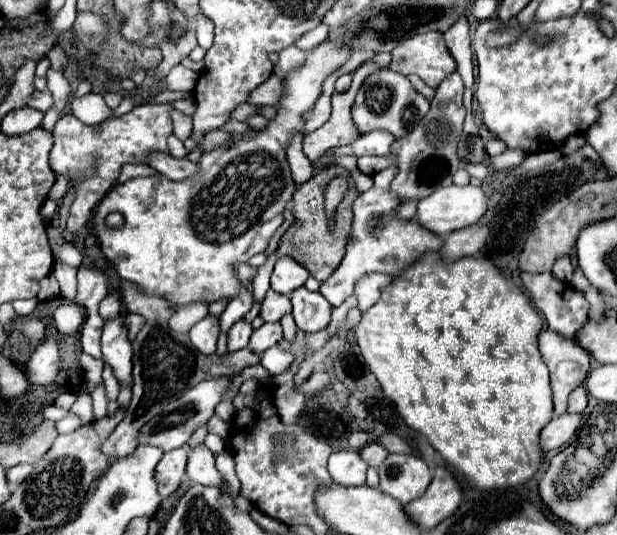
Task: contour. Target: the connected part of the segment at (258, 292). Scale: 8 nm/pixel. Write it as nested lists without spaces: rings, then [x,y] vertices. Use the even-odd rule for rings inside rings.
[[[271,255],[269,259],[267,259],[267,263],[265,265],[261,265],[259,269],[257,269],[257,275],[255,275],[255,279],[253,279],[253,303],[261,303],[263,301],[263,297],[265,297],[265,293],[267,293],[267,289],[269,289],[269,275],[271,275],[271,271],[273,271],[273,263],[277,261],[277,255]]]

